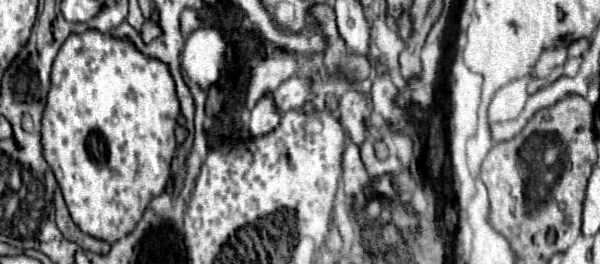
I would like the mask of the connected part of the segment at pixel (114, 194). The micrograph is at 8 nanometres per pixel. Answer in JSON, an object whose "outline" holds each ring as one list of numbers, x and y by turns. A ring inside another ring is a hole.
{"outline":[[97,29,67,37,51,69,51,87,41,119,41,145,71,219,83,233,115,243,135,229,151,199,163,193,169,179,179,113,175,81,163,61,141,53,129,39,117,39]]}

